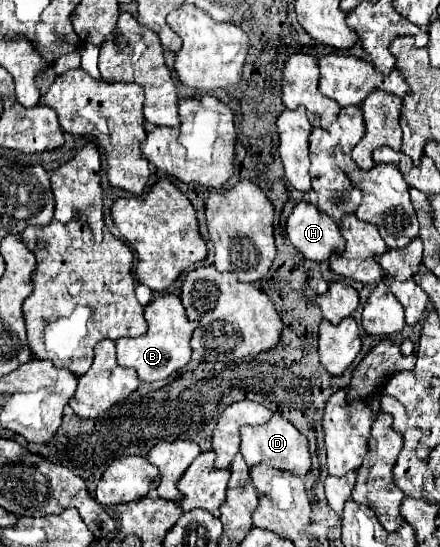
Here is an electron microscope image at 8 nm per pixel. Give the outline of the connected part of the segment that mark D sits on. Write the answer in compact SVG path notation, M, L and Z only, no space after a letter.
M274 414L270 422L262 426L242 426L240 428L240 452L244 460L254 464L270 464L280 470L288 470L296 476L304 476L310 470L310 452L308 452L308 440L302 436L286 418L280 414Z

